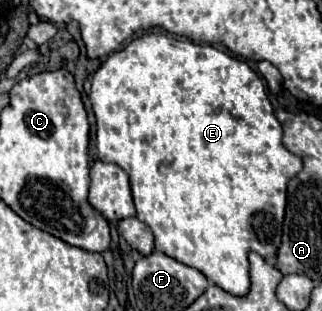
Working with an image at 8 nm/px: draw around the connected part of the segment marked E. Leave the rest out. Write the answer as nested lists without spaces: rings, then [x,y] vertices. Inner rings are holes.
[[[145,35],[141,39],[131,41],[121,51],[115,51],[107,57],[107,61],[97,69],[93,75],[93,87],[89,93],[95,117],[97,117],[97,157],[105,163],[115,163],[131,175],[131,191],[135,199],[137,219],[149,225],[155,237],[155,249],[201,271],[211,283],[219,285],[223,291],[231,295],[247,295],[249,293],[249,251],[259,253],[265,261],[275,259],[279,245],[281,245],[281,231],[283,231],[283,217],[287,205],[287,183],[303,169],[301,157],[287,151],[281,143],[281,123],[277,121],[266,86],[259,79],[259,75],[243,61],[235,56],[227,55],[211,45],[195,45],[189,41],[177,41],[175,37],[165,35]]]

